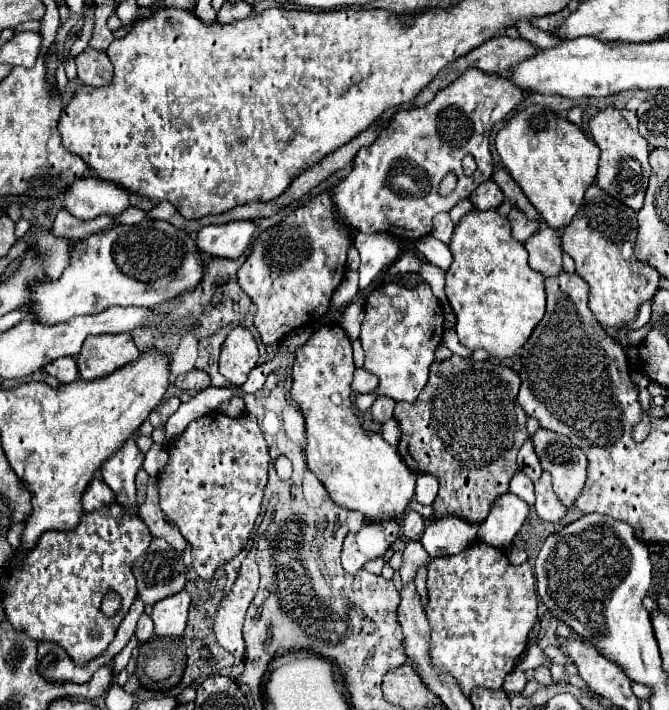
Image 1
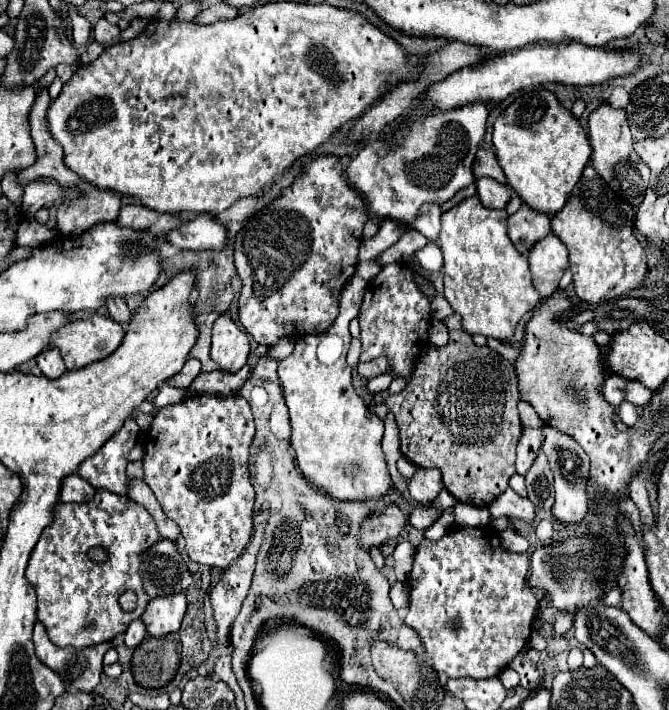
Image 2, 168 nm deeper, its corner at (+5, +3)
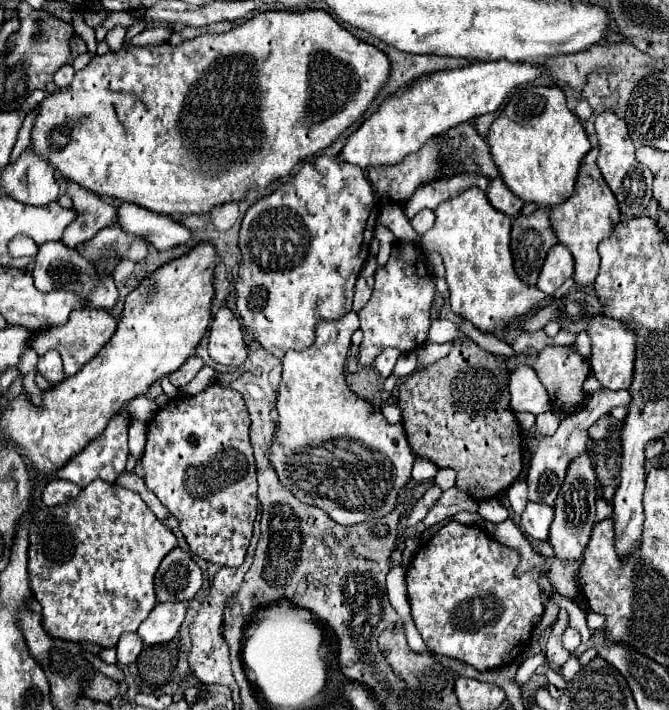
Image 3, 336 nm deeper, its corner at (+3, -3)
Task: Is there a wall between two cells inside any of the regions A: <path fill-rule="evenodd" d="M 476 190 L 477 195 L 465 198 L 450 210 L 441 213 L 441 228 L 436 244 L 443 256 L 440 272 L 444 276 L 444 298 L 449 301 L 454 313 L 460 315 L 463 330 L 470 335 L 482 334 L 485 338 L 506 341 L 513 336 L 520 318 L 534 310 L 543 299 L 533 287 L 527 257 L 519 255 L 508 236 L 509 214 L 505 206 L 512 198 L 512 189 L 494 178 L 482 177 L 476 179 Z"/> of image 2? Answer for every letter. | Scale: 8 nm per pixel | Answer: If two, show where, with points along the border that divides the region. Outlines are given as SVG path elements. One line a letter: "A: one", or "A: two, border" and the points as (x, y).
A: two, border (478, 194), (478, 198), (485, 206), (504, 209)

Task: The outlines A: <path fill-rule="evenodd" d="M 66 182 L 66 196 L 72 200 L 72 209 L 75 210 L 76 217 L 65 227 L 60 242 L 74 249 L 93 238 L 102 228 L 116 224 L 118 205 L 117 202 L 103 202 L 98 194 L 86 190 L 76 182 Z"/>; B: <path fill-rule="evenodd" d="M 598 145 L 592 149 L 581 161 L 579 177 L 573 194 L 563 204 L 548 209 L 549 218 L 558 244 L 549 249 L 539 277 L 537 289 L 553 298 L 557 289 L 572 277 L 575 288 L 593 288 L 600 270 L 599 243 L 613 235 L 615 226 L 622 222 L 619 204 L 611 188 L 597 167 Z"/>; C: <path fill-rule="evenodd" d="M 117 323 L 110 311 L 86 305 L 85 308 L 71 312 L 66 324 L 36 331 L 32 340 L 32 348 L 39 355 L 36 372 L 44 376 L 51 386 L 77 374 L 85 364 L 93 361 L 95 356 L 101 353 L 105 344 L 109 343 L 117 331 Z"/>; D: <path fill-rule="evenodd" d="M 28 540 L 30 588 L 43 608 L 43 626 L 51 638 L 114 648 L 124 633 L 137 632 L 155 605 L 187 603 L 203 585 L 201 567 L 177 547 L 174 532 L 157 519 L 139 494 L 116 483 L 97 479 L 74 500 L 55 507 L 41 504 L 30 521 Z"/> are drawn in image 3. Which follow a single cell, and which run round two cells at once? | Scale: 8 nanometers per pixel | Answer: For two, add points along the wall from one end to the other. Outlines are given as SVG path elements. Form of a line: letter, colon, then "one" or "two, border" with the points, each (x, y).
A: one
B: two, border (558, 243), (562, 243), (572, 256), (572, 277)
C: two, border (39, 355), (54, 349), (60, 356), (63, 372), (66, 376)
D: two, border (176, 547), (158, 564), (154, 572), (153, 588), (157, 603)

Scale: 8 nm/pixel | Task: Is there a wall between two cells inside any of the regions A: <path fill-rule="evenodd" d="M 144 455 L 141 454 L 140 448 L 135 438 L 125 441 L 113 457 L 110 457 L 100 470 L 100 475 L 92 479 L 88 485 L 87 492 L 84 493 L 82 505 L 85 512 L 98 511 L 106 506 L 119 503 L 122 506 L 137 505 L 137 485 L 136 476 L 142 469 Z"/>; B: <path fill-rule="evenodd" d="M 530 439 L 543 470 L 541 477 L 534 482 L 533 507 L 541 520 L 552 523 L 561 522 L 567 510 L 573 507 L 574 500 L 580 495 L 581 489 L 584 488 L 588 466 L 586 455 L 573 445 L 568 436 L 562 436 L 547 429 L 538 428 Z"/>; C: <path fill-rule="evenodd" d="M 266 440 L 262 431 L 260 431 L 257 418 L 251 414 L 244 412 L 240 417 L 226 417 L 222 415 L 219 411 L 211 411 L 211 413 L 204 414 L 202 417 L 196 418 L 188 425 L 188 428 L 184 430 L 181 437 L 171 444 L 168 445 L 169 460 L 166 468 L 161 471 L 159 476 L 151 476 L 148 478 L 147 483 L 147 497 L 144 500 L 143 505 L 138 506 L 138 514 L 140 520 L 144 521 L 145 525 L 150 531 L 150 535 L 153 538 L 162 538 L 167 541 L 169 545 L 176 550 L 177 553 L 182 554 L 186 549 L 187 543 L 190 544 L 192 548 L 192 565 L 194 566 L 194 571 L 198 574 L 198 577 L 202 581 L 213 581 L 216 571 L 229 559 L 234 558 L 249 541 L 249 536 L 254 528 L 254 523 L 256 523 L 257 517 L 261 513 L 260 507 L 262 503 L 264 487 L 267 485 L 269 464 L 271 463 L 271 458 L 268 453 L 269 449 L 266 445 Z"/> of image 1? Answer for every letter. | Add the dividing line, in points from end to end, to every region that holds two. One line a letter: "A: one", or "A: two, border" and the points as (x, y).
A: two, border (99, 475), (115, 495), (117, 502)
B: two, border (543, 472), (546, 471), (549, 474), (555, 496), (567, 509)
C: two, border (159, 476), (159, 507), (187, 542)

